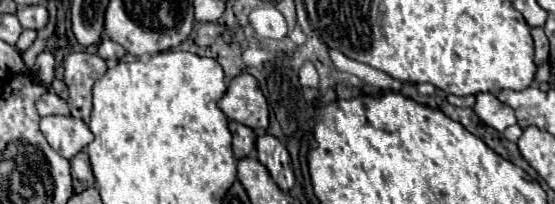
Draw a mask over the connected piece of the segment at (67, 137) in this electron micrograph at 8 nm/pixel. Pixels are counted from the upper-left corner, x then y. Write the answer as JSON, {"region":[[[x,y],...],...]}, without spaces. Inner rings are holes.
{"region":[[[45,116],[41,118],[41,132],[49,146],[67,160],[93,140],[87,124],[83,120],[75,120],[73,116]]]}

